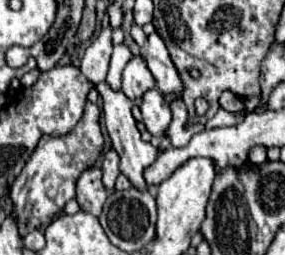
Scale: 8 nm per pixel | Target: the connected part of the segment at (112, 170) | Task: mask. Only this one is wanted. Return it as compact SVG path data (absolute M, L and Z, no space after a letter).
M108 149L108 151L104 153L104 161L102 161L102 175L104 175L102 181L104 181L104 187L106 187L108 191L114 189L114 181L116 181L116 177L120 175L118 163L120 163L118 153L116 153L114 149Z

